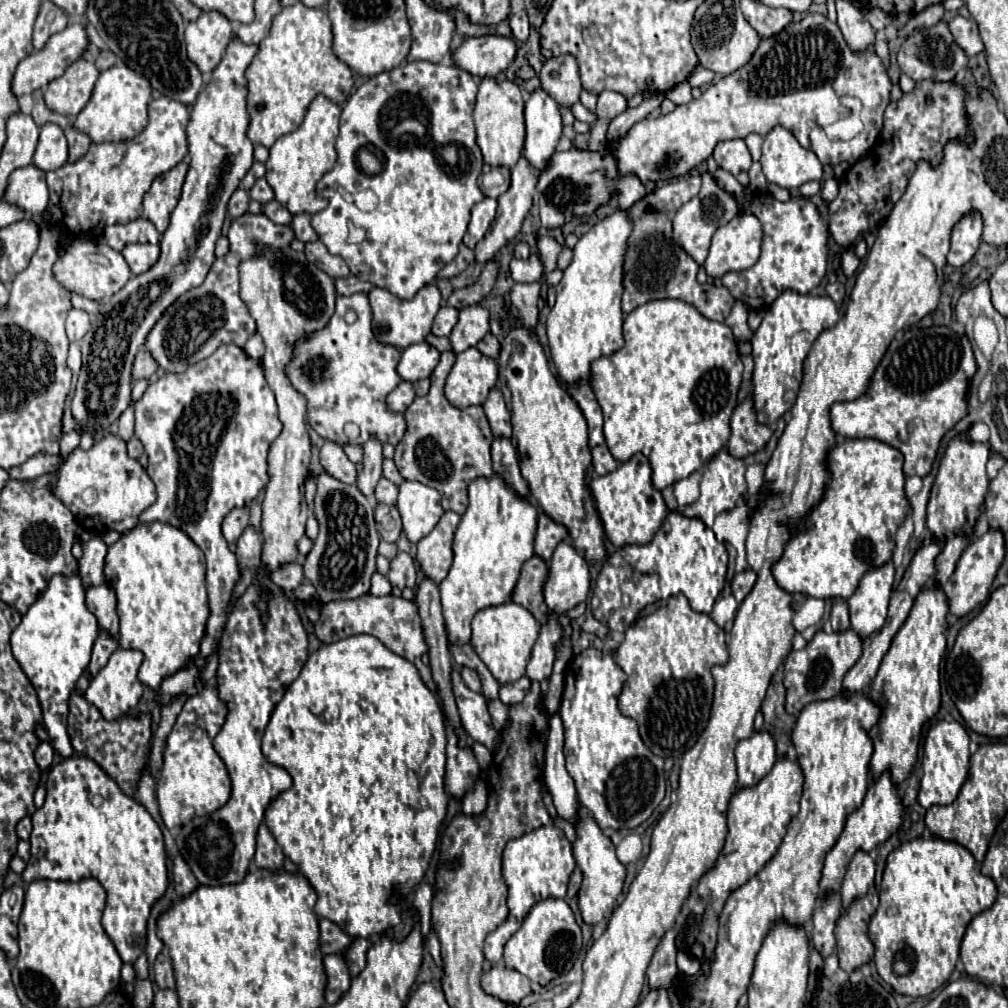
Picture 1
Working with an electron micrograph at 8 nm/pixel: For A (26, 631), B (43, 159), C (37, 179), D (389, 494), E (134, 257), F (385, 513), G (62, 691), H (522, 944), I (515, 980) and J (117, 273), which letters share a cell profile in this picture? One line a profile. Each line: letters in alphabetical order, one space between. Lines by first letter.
A G
B
C
D
E
F
H
I
J

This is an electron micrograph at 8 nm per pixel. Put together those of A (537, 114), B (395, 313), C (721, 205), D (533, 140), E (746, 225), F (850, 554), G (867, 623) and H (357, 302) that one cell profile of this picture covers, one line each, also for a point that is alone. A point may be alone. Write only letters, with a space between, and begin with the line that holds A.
A D
B
C
E
F
G
H

